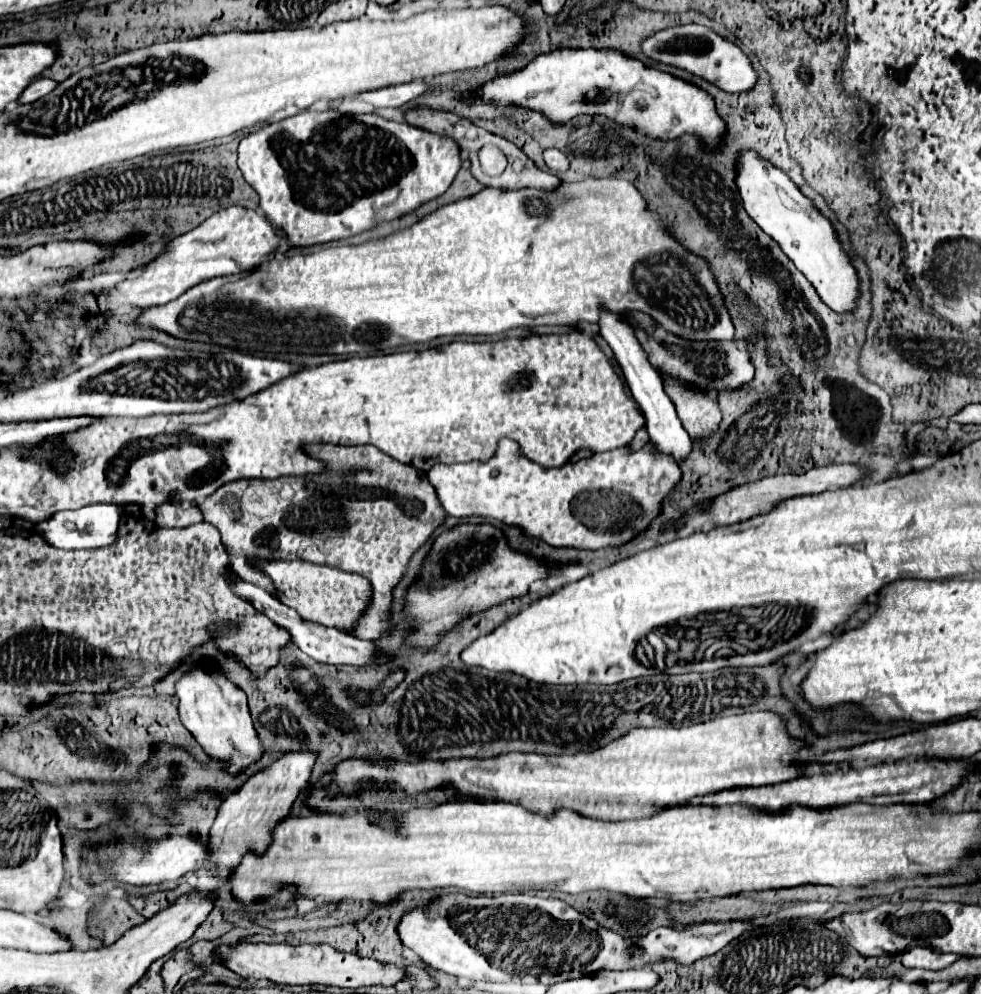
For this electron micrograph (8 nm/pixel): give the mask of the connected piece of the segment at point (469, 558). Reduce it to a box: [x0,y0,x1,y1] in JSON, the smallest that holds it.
[407,525,549,649]

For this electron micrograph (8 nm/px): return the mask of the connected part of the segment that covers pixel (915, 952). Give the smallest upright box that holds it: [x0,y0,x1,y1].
[901,947,959,969]

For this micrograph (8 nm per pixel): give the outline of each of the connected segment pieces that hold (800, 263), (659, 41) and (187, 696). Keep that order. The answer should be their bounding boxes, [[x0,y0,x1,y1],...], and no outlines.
[[735,149,859,315],[641,23,757,93],[177,669,263,775]]

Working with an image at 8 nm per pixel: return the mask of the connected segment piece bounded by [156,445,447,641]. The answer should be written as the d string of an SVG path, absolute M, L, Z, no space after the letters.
M305 445L305 453L325 461L329 473L279 477L273 481L231 481L221 485L199 507L189 501L160 506L156 509L156 526L187 527L205 517L207 523L221 531L233 571L269 593L275 589L273 583L265 573L253 569L249 557L313 561L361 573L373 583L373 603L365 617L361 617L353 635L375 641L389 633L389 609L395 585L403 578L415 551L429 541L439 525L443 525L447 513L441 509L437 493L425 473L417 473L413 465L391 459L373 445Z

